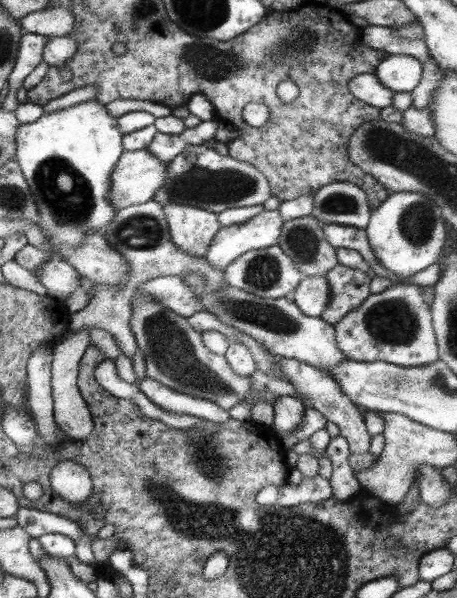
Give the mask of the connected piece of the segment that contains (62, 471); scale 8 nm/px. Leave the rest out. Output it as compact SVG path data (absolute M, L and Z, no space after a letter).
M68 459L52 467L49 485L54 493L70 503L80 503L92 494L91 476L86 467Z

